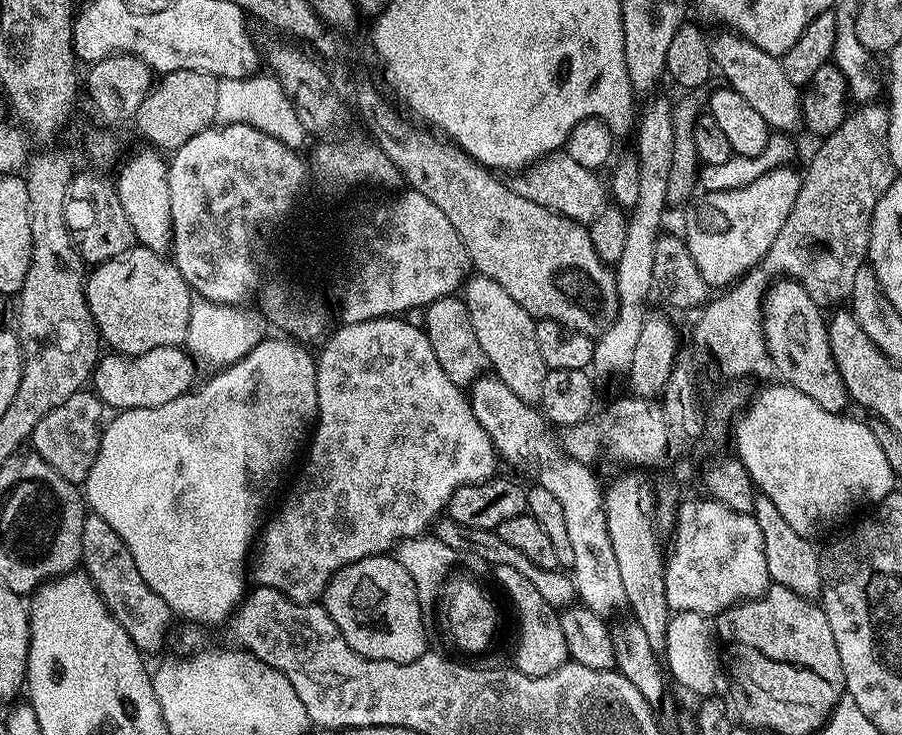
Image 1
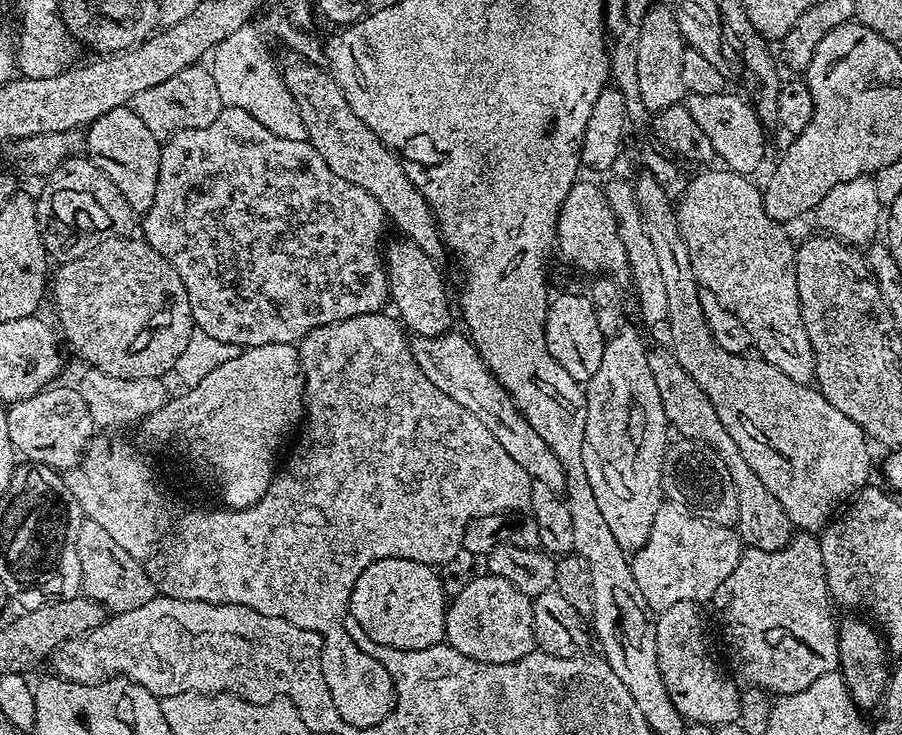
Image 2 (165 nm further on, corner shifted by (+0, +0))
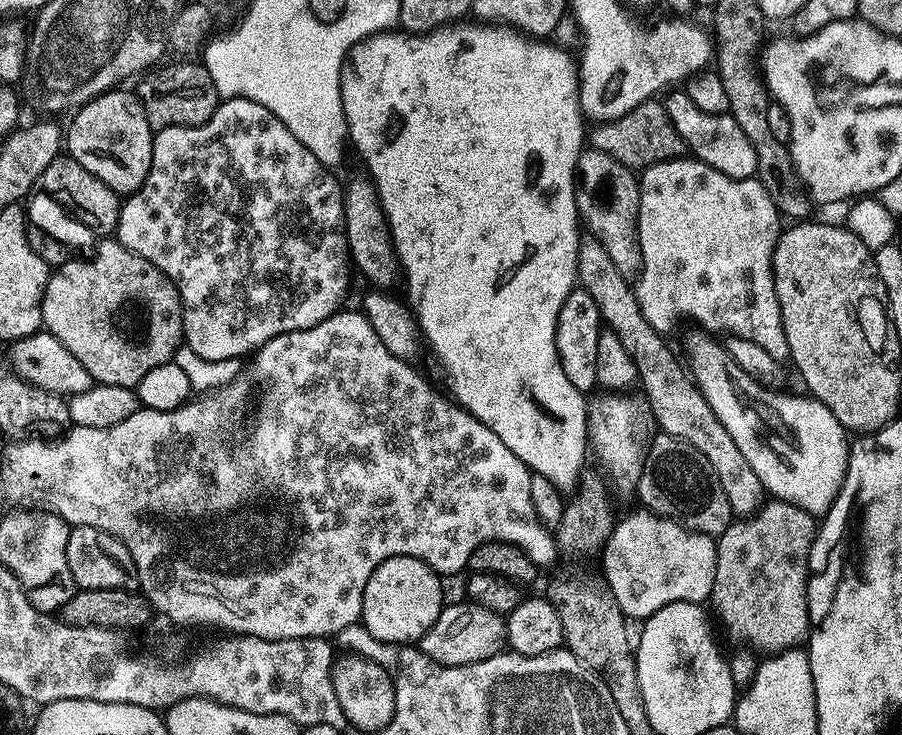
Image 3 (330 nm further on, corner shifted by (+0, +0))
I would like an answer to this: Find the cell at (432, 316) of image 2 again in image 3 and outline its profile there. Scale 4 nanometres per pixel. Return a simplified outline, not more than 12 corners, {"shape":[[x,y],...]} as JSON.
{"shape":[[371,179],[344,189],[351,263],[380,290],[398,276]]}

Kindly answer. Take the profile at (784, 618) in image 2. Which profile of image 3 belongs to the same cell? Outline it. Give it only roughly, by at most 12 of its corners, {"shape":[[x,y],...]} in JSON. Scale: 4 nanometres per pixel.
{"shape":[[769,499],[716,540],[710,604],[753,649],[805,643],[813,513]]}

